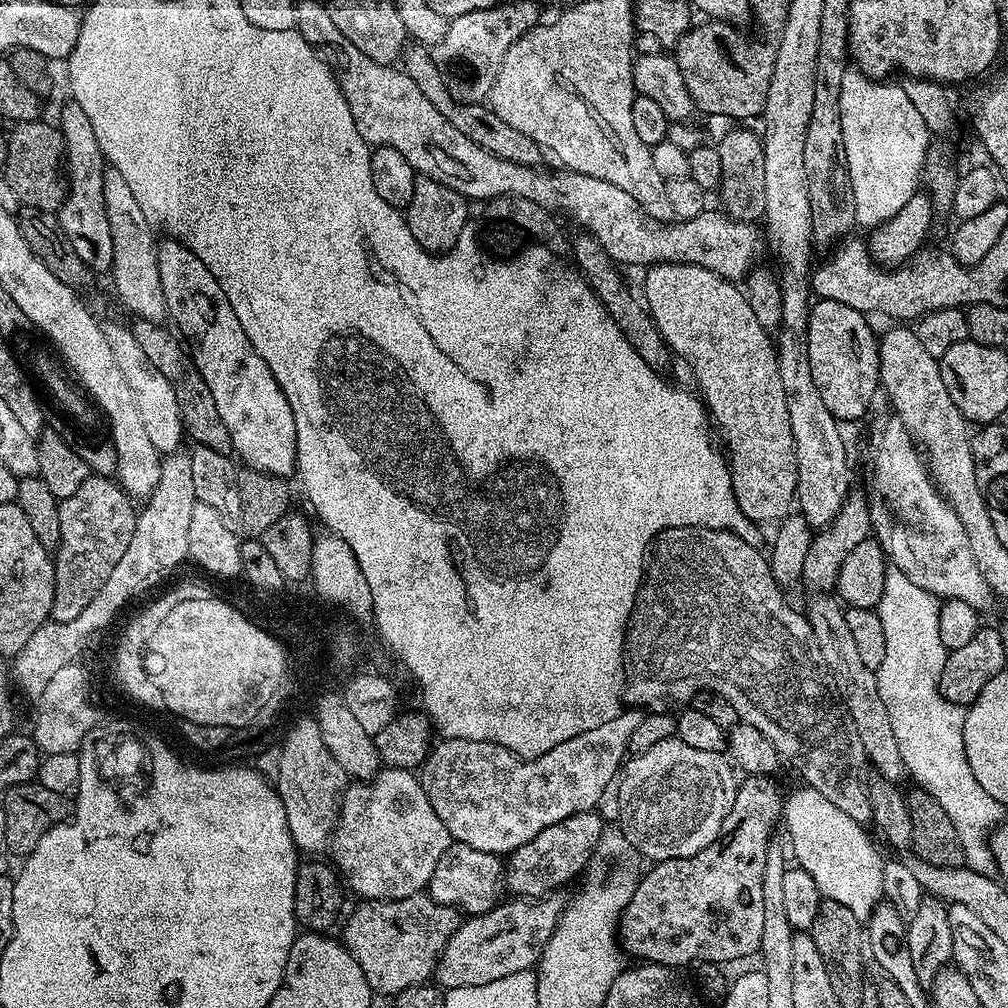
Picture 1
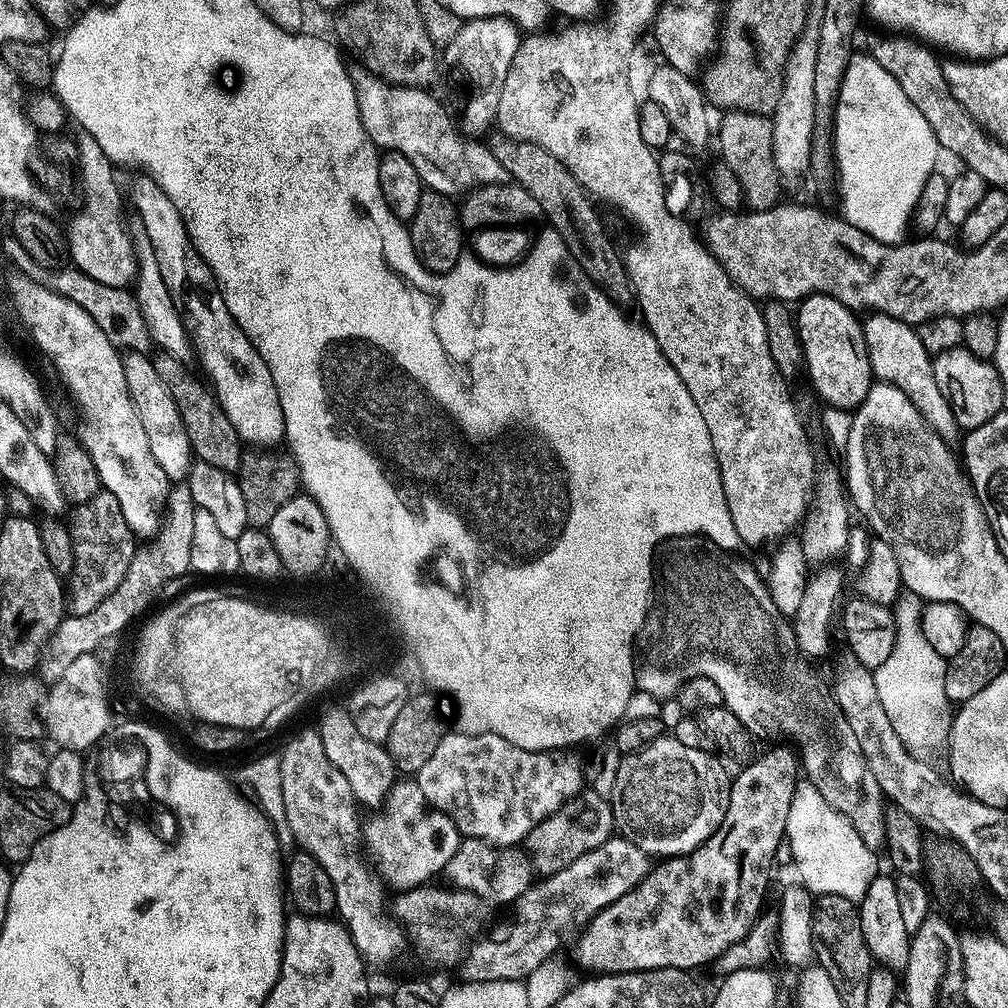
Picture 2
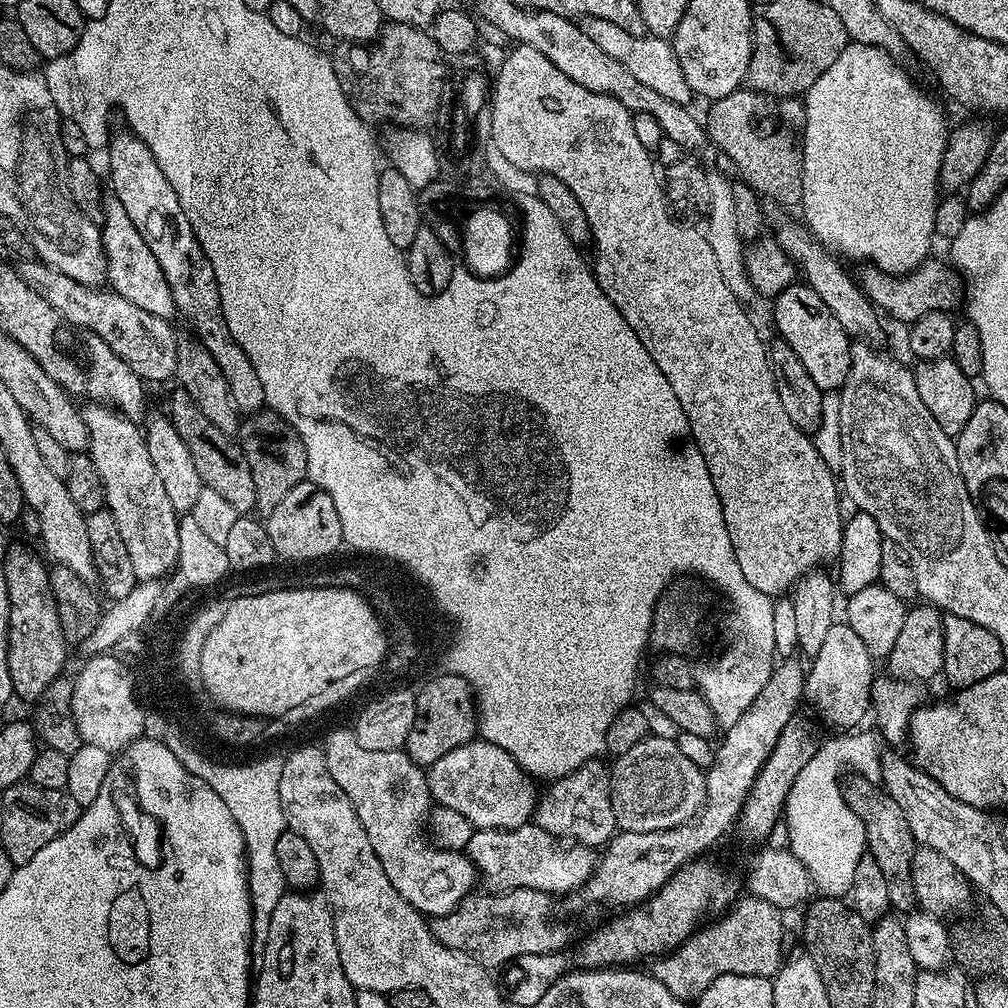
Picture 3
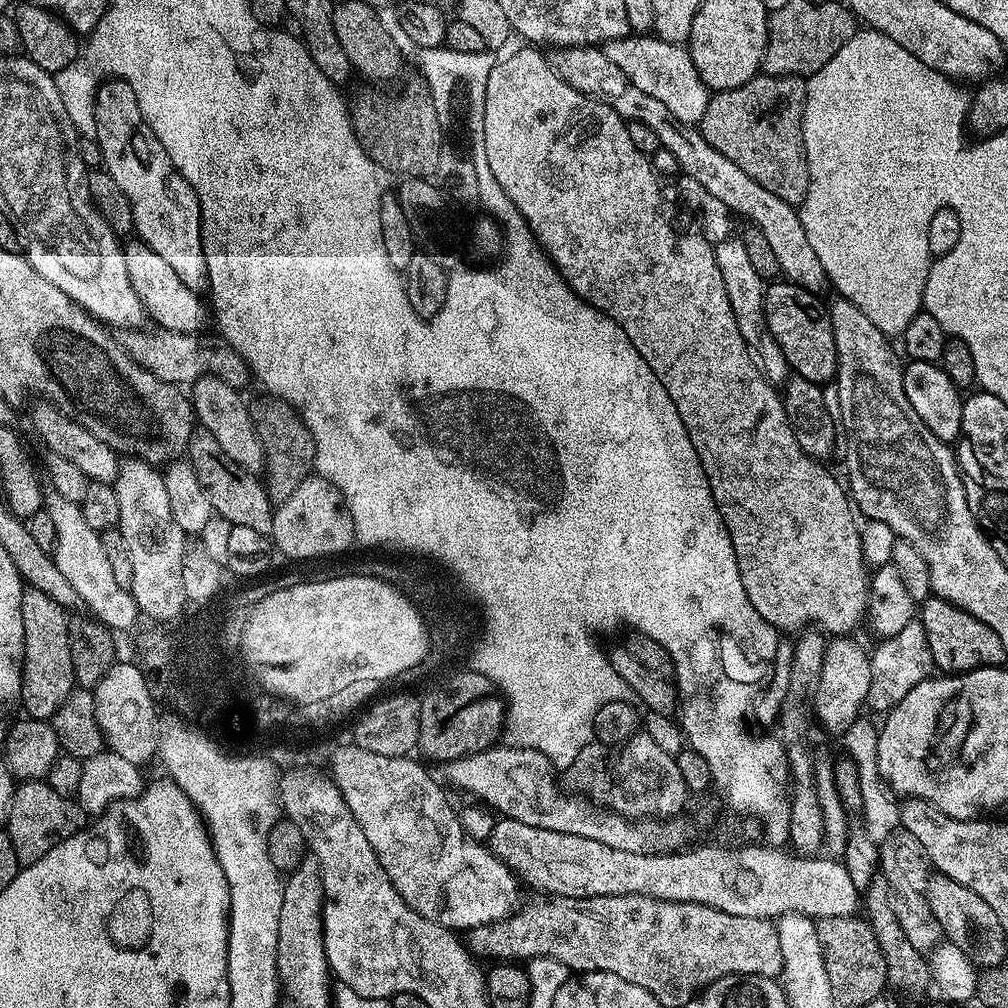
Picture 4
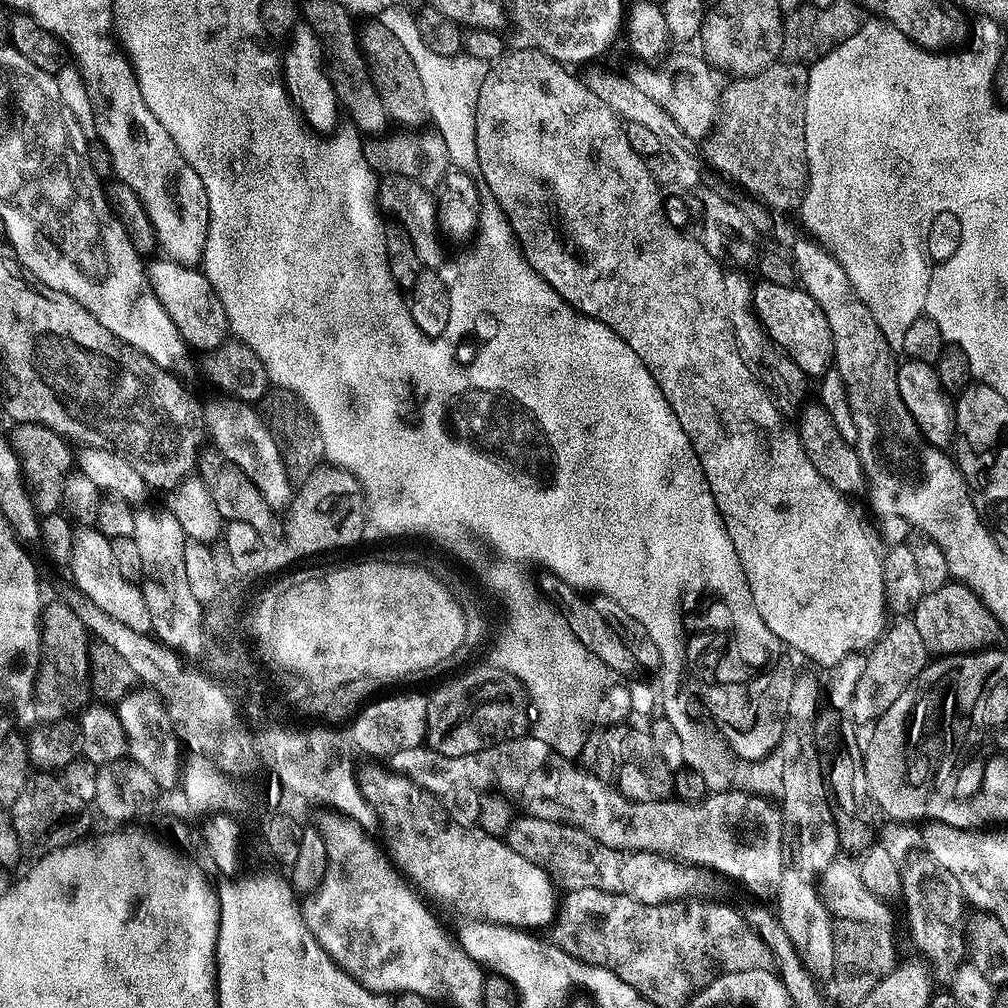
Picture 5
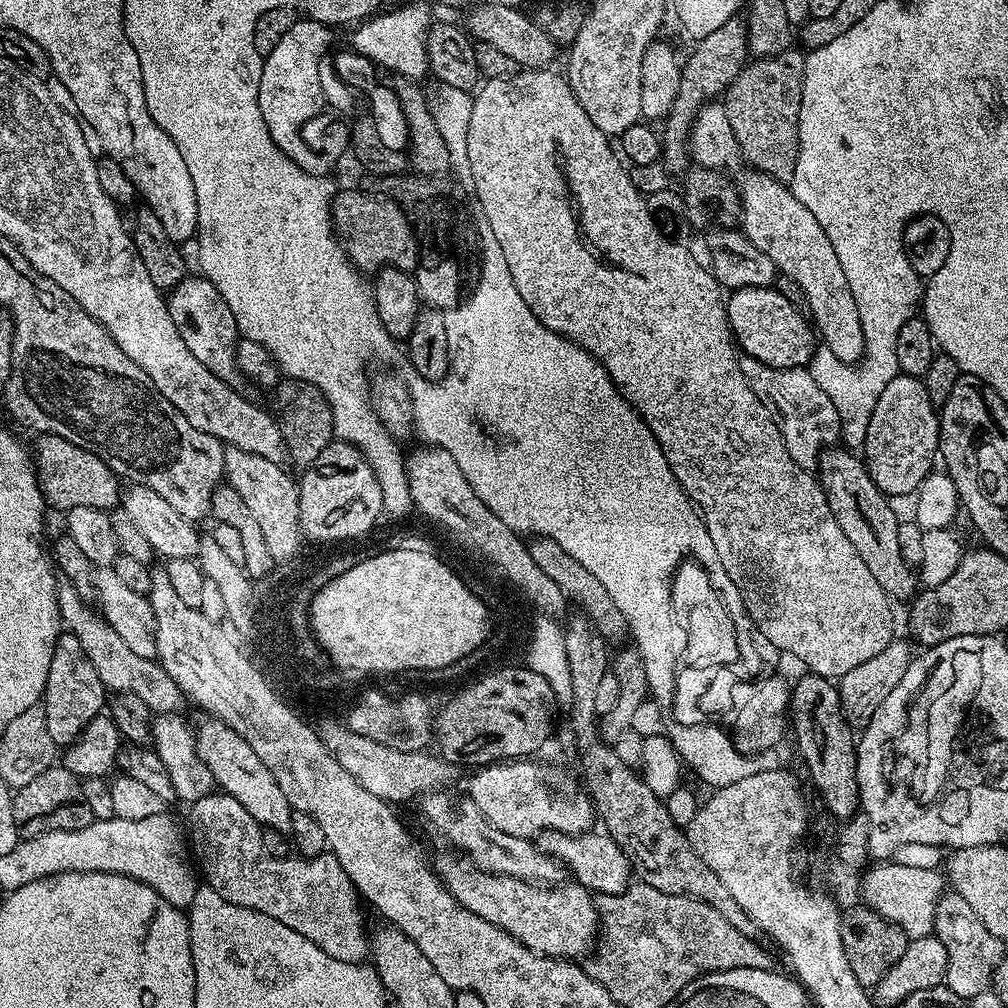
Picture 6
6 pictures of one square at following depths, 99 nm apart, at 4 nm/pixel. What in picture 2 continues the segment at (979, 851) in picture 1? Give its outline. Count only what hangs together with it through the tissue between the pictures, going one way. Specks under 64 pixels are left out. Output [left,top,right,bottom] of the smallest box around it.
[874,598,954,754]

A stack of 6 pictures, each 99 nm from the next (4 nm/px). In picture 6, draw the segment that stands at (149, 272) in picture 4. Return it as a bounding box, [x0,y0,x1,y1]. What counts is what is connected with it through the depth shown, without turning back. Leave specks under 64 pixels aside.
[166,275,241,385]

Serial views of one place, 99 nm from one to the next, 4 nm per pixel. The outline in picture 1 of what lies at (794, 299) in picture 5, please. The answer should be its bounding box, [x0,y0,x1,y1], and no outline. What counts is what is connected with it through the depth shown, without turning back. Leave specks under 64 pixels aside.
[808,299,880,421]

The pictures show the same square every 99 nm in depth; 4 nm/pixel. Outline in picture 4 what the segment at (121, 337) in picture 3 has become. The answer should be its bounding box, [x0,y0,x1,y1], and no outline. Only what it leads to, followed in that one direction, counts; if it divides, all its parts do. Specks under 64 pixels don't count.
[122,328,254,390]

